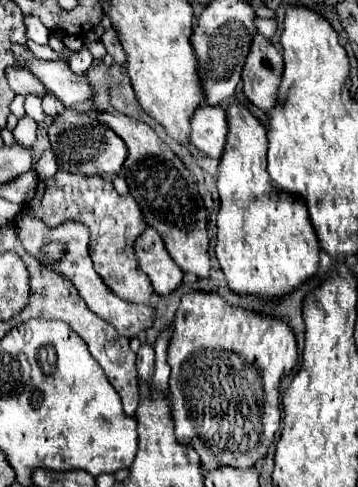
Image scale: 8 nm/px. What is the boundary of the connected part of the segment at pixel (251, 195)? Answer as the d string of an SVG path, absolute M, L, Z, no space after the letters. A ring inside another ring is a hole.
M232 100L226 106L228 120L228 136L224 154L218 166L216 188L220 194L220 210L218 210L218 236L216 236L216 258L220 262L222 272L226 274L228 286L238 294L256 294L262 298L284 296L304 280L314 276L318 268L318 236L308 218L308 208L300 196L292 196L292 192L280 192L274 184L270 184L270 176L266 172L266 128L240 100Z

